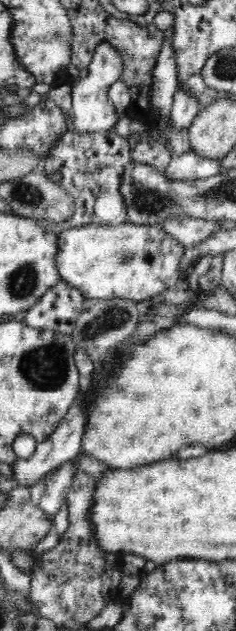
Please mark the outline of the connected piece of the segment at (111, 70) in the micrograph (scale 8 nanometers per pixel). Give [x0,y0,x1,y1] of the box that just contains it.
[70,42,123,132]

